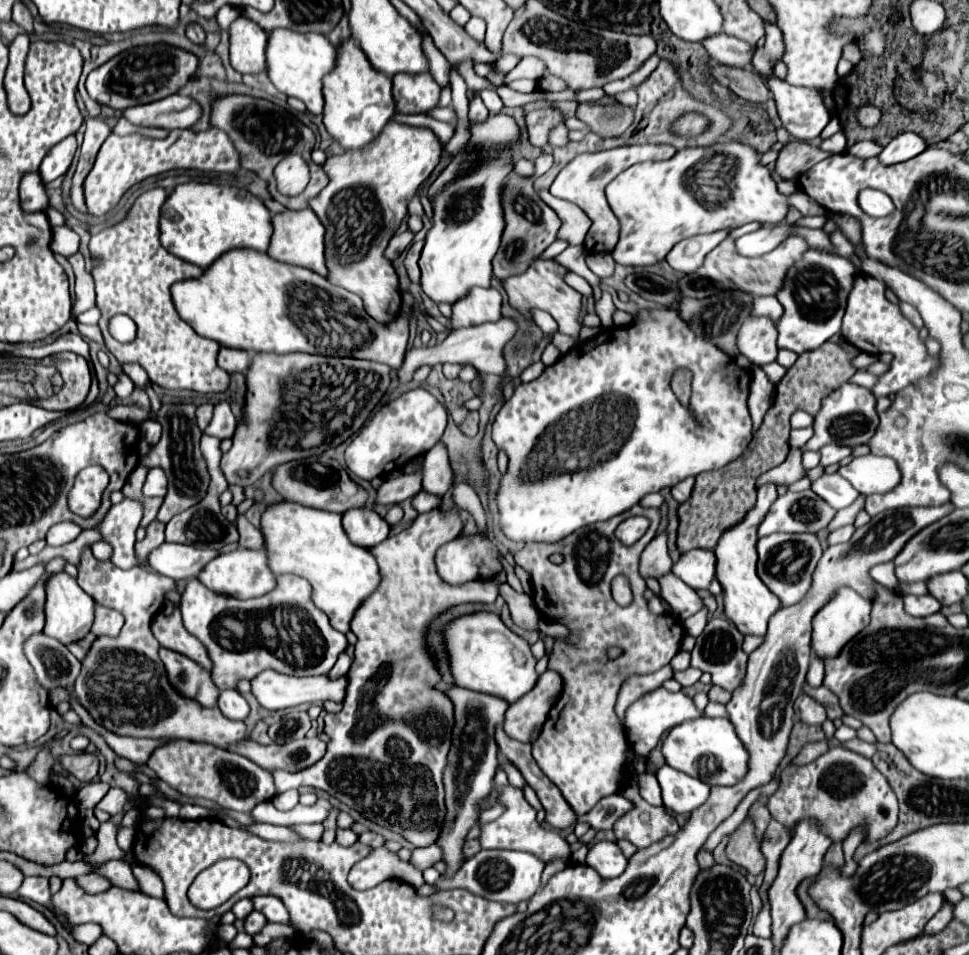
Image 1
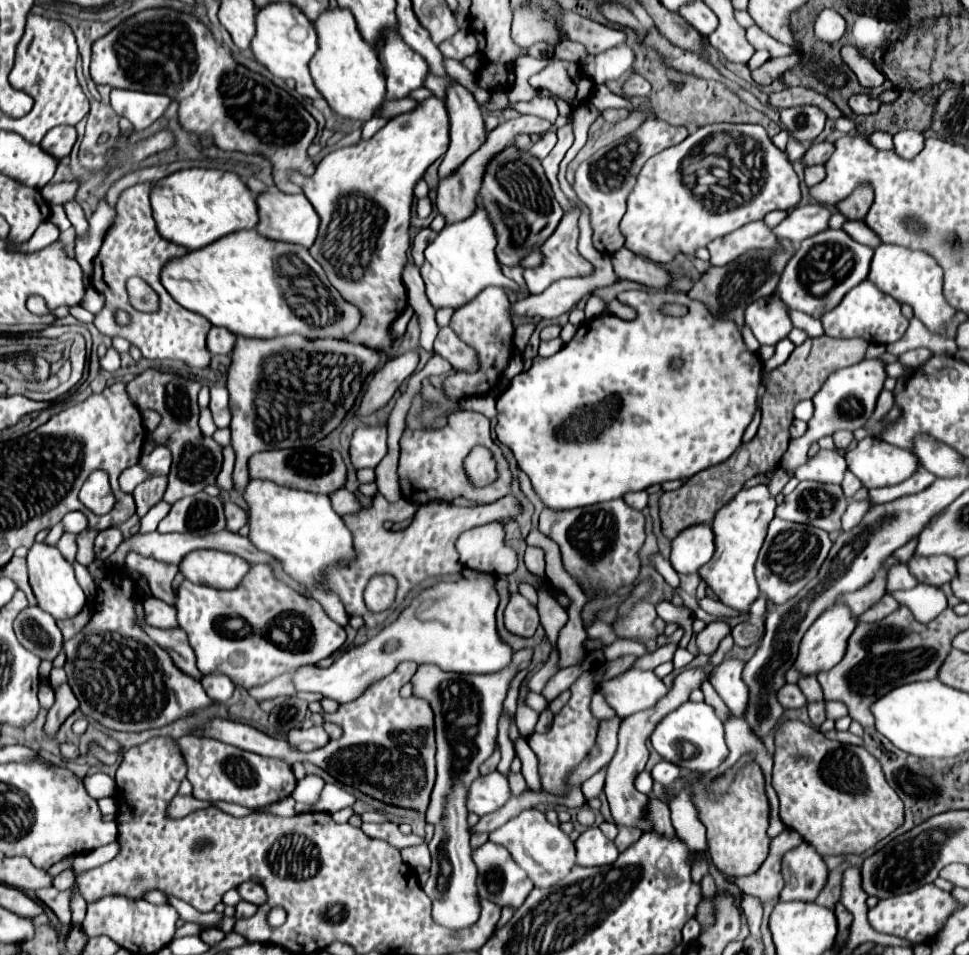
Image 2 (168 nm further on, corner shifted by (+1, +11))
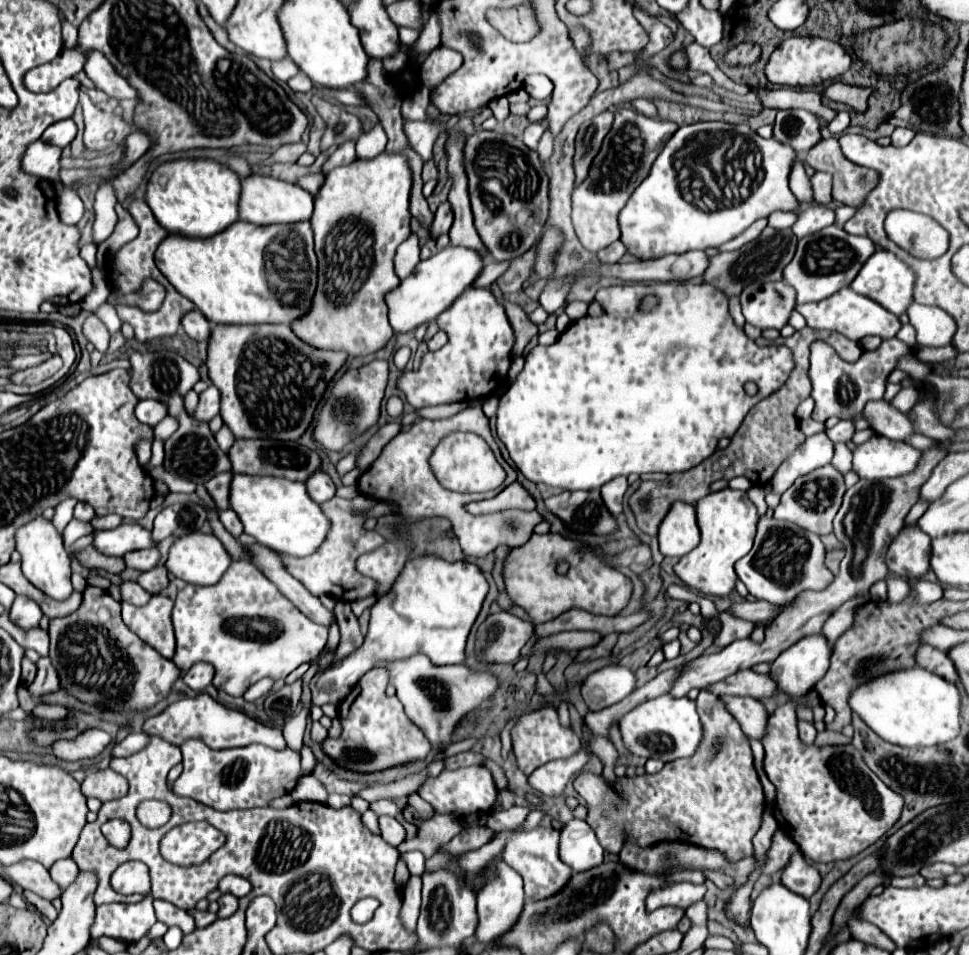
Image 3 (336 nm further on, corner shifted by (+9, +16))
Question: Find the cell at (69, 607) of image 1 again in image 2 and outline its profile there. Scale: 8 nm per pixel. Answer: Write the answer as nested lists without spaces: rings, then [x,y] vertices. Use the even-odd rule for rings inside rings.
[[[33,543],[33,547],[27,553],[27,567],[29,567],[29,583],[35,593],[37,605],[43,611],[47,611],[55,621],[75,617],[85,607],[85,593],[75,579],[71,563],[65,561],[55,547],[49,547],[45,543]]]

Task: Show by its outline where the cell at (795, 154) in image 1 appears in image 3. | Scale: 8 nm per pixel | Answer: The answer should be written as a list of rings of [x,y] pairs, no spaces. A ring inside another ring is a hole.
[[[837,138],[821,140],[807,152],[805,162],[811,168],[829,172],[835,178],[833,200],[839,200],[847,206],[861,206],[865,196],[879,184],[877,172],[857,166],[843,156]]]

